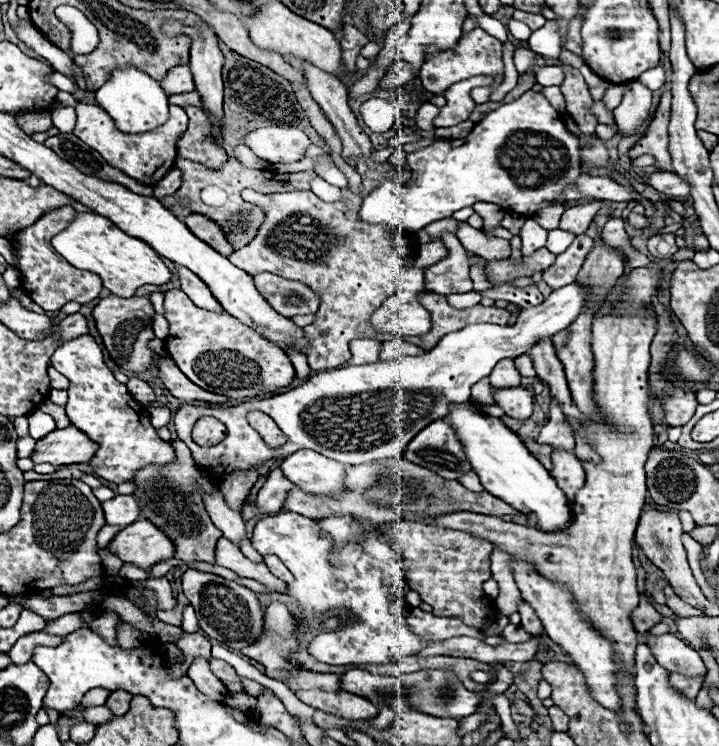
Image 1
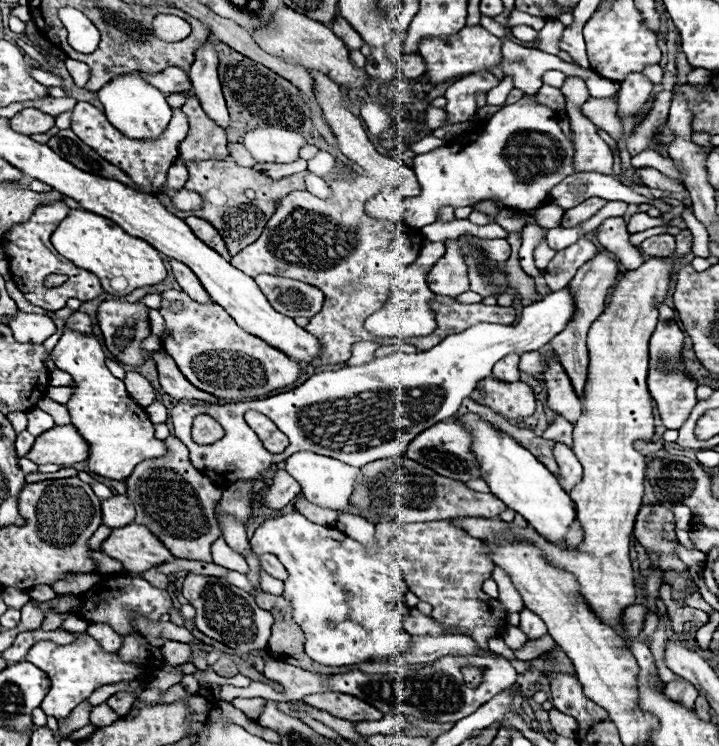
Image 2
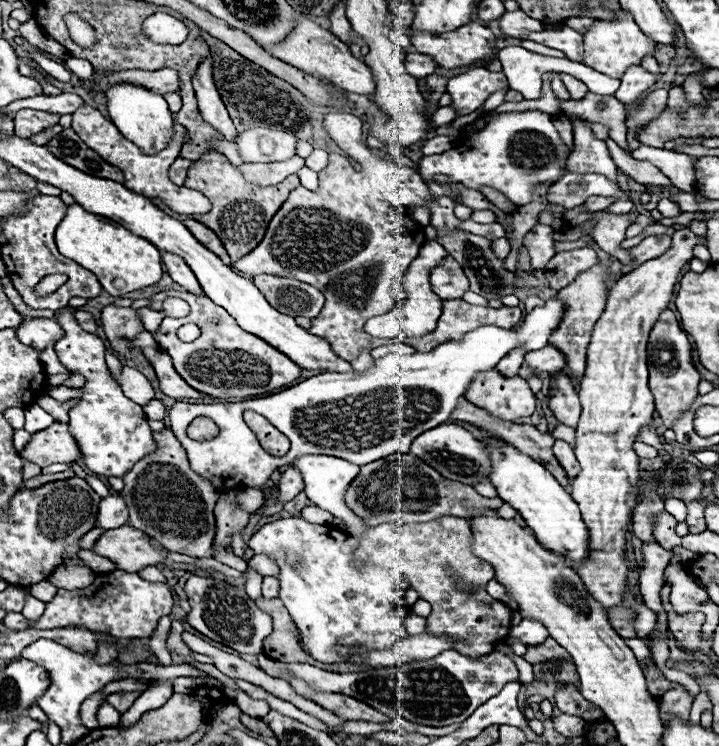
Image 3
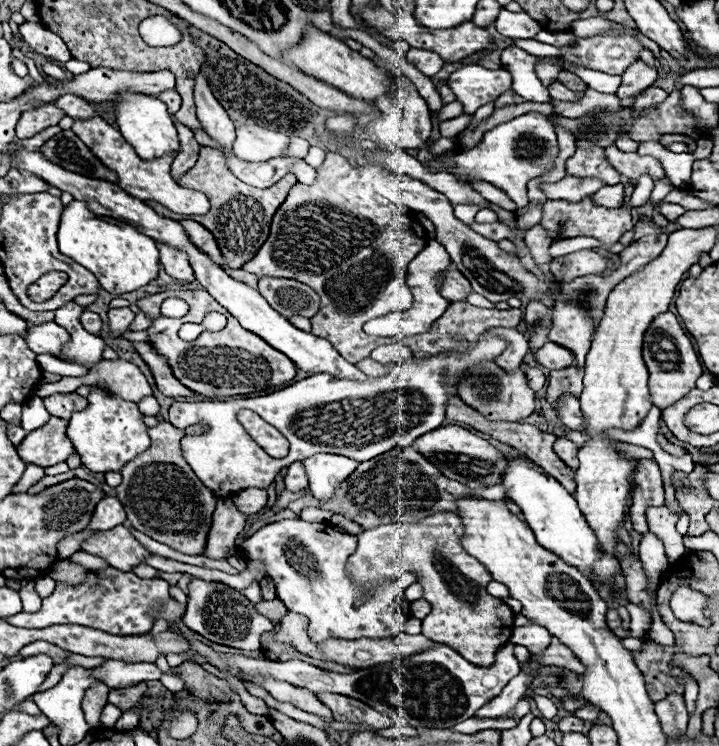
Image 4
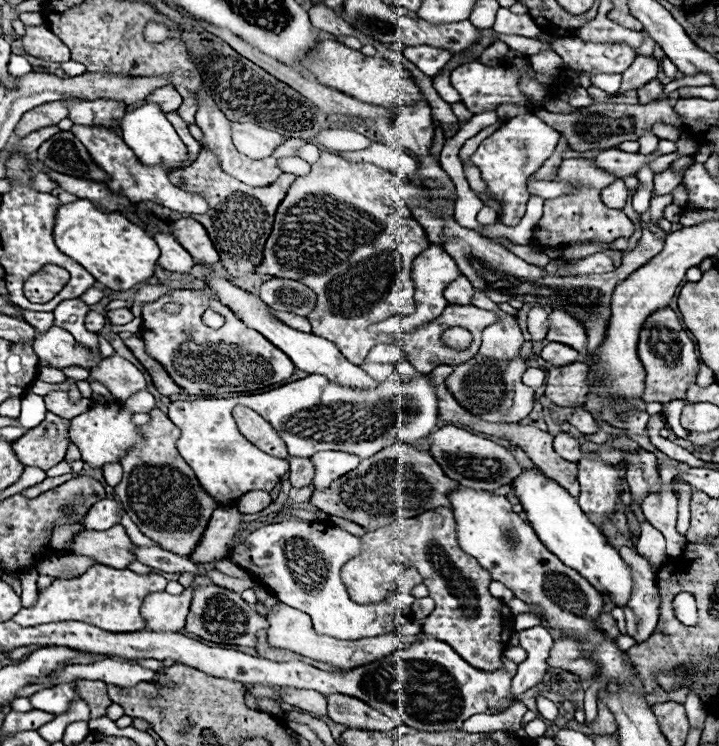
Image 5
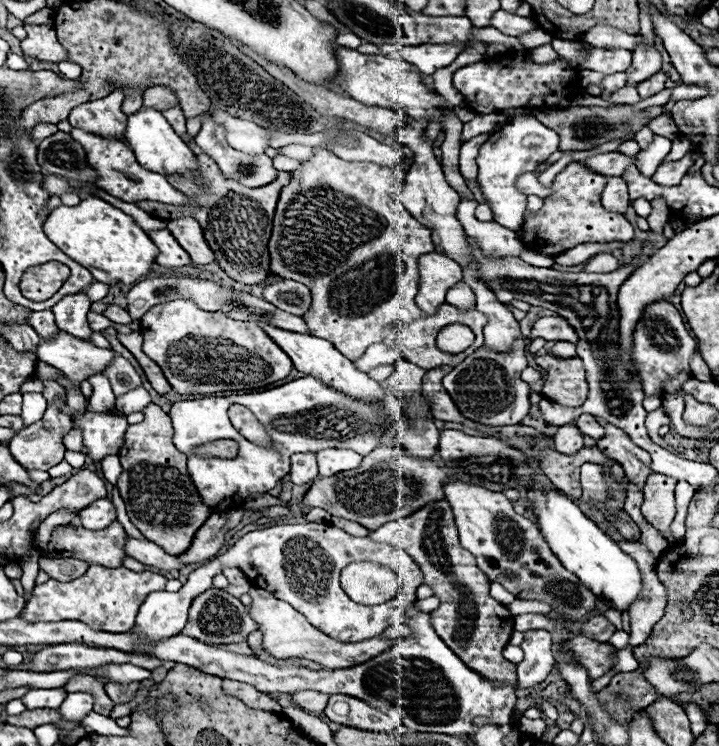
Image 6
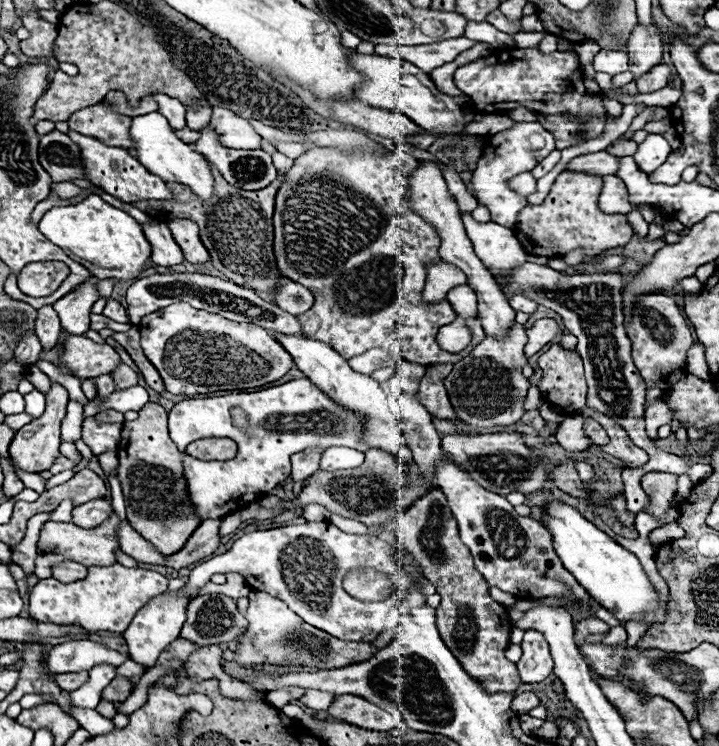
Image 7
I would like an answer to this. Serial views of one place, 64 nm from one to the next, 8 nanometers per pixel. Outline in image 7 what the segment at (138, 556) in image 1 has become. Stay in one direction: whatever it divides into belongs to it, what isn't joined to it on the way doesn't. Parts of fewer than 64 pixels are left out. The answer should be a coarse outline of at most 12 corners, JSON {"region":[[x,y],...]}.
{"region":[[118,514],[96,528],[46,522],[36,576],[76,560],[114,564]]}

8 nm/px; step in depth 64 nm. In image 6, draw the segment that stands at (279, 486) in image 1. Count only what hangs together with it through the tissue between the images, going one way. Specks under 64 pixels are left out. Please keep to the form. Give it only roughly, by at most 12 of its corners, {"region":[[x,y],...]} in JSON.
{"region":[[314,452],[292,456],[290,478],[306,484],[318,476]]}

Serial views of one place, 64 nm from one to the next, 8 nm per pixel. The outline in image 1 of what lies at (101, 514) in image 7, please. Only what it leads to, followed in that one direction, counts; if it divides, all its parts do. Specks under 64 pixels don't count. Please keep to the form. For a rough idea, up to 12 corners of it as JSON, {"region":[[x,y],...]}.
{"region":[[134,496],[102,502],[106,524],[124,528],[138,520]]}

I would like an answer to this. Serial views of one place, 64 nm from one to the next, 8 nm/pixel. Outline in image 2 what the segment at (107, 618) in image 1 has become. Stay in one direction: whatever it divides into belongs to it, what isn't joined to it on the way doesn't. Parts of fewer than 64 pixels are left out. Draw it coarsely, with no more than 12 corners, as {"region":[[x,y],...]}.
{"region":[[90,624],[87,633],[108,653],[117,653],[122,637],[108,624]]}

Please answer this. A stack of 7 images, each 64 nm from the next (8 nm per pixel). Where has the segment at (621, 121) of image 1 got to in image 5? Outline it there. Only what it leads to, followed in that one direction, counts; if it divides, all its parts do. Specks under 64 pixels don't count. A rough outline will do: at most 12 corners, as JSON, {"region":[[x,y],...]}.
{"region":[[638,54],[622,72],[622,88],[638,90],[660,72],[656,56]]}

